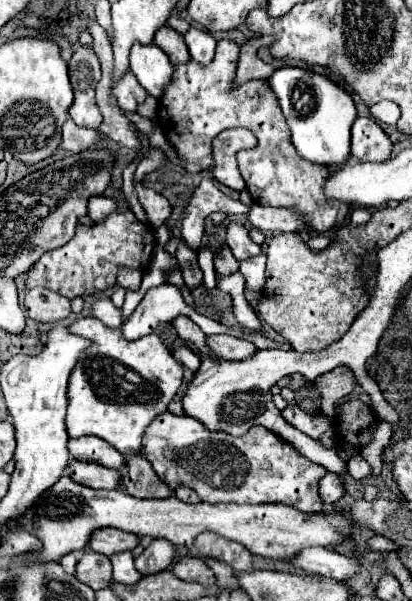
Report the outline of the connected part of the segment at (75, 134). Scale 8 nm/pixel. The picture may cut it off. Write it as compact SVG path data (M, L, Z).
M69 118L63 124L63 148L69 152L81 152L87 150L89 146L95 146L103 140L105 136L99 130L93 128L77 128Z

